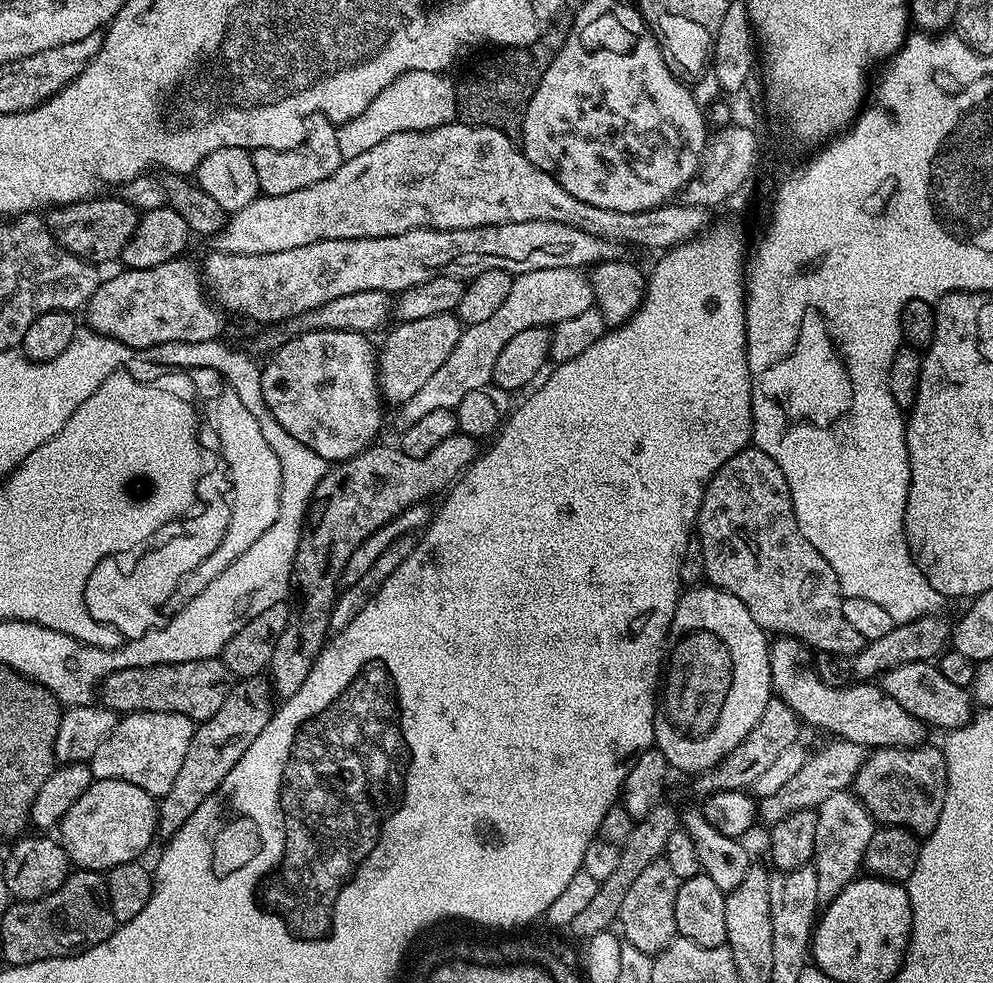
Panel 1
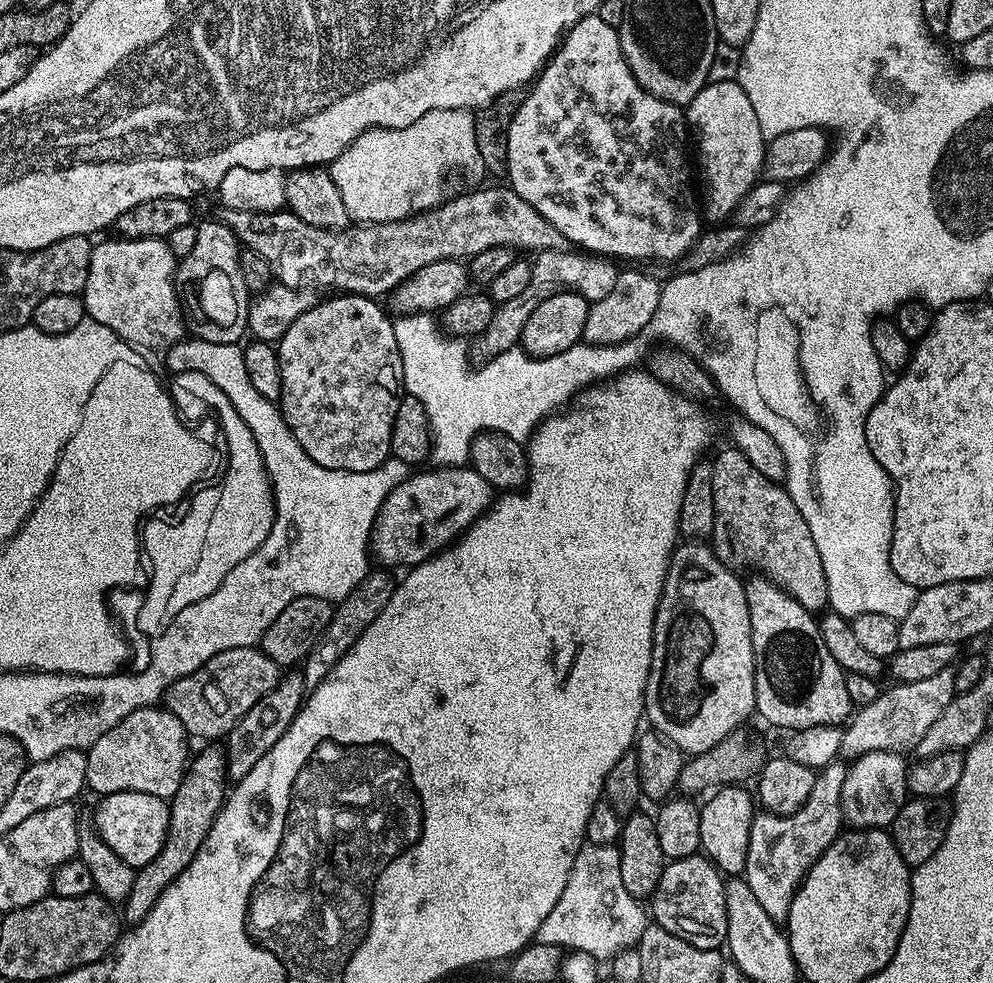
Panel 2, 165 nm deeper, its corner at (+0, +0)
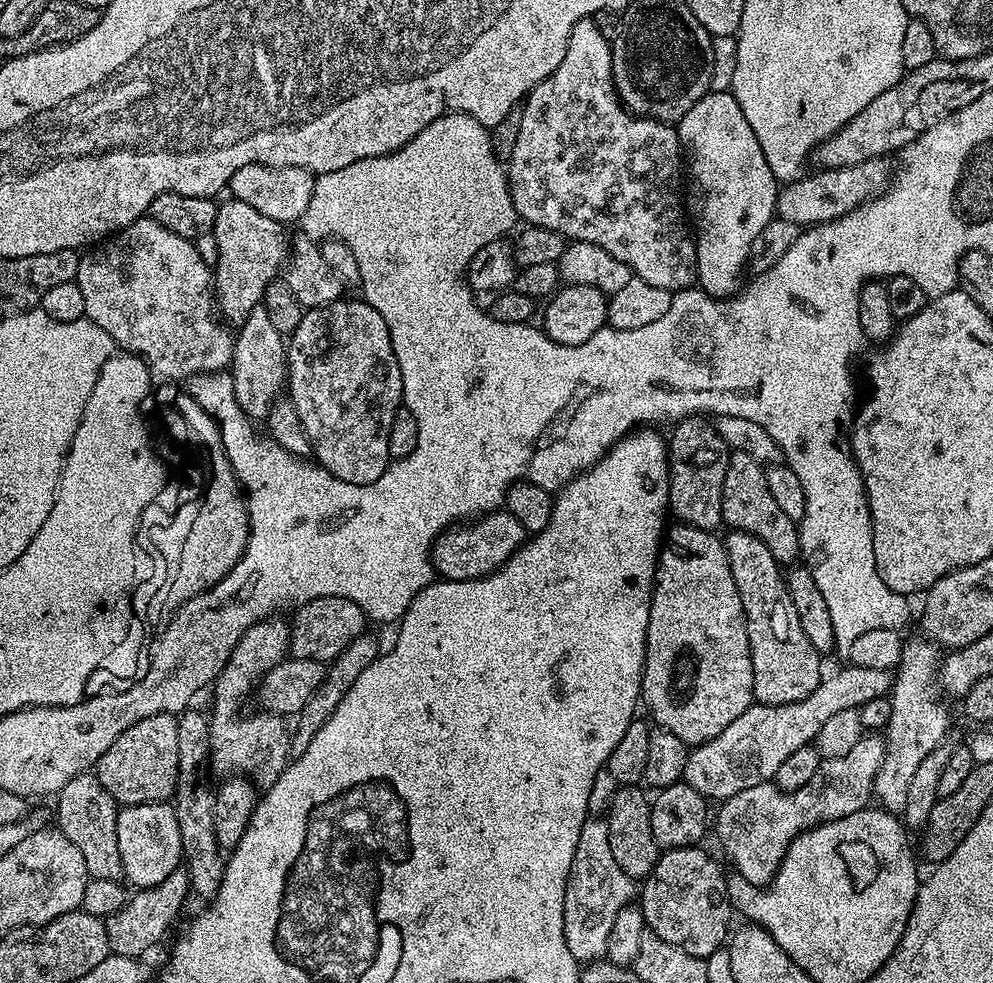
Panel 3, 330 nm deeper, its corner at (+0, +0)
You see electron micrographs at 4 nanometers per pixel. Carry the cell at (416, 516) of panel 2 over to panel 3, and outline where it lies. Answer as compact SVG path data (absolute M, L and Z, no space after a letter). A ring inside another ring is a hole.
M507 510L487 513L471 522L449 527L432 545L432 567L437 577L446 580L480 580L495 572L519 548L524 547L526 533L522 522Z

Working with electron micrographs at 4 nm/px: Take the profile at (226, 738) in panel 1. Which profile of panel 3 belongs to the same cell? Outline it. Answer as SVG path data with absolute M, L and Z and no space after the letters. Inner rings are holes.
M181 866L170 874L170 878L165 878L163 882L158 882L158 886L150 886L133 891L125 899L124 905L106 920L106 934L108 935L109 949L118 956L143 957L143 952L148 952L164 935L168 932L168 927L176 920L176 915L180 912L180 907L184 904L184 899L190 896L190 885L187 867Z

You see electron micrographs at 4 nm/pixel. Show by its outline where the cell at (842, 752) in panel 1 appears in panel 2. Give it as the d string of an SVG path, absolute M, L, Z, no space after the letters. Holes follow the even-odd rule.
M947 668L934 674L934 678L922 678L922 682L910 684L900 682L895 685L897 688L881 691L880 696L874 698L874 702L863 705L843 729L843 751L849 752L852 758L869 756L871 752L911 753L918 746L918 742L922 742L926 730L930 730L930 726L934 726L934 722L942 718L942 710L950 706L952 697L957 693L955 677L955 671Z

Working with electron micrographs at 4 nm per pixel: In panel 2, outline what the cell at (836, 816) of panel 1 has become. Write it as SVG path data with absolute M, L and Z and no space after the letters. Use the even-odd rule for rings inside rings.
M871 752L869 756L857 757L847 766L842 782L840 815L853 824L856 830L884 830L894 822L909 799L905 757L889 752Z

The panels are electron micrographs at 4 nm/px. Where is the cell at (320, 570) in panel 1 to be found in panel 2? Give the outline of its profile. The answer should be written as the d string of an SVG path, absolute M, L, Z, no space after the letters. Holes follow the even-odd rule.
M288 670L281 675L274 691L258 698L258 702L254 702L254 706L246 710L239 724L226 737L228 774L233 781L250 774L250 770L254 770L254 762L258 762L258 758L262 758L262 754L266 754L266 750L270 750L270 746L274 746L274 742L278 742L278 738L286 734L290 722L294 722L294 718L300 713L308 691L303 671Z

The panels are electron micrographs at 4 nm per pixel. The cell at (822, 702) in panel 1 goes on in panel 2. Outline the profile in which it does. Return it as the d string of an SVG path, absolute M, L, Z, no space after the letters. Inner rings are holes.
M771 581L745 583L744 593L750 610L750 634L756 659L755 711L758 716L760 712L766 723L773 724L776 728L788 728L787 730L843 725L853 715L854 705L846 690L845 671L838 666L838 662L834 662L834 654L826 650L826 642L820 637L817 617ZM808 668L816 668L816 677L813 680L808 680Z

